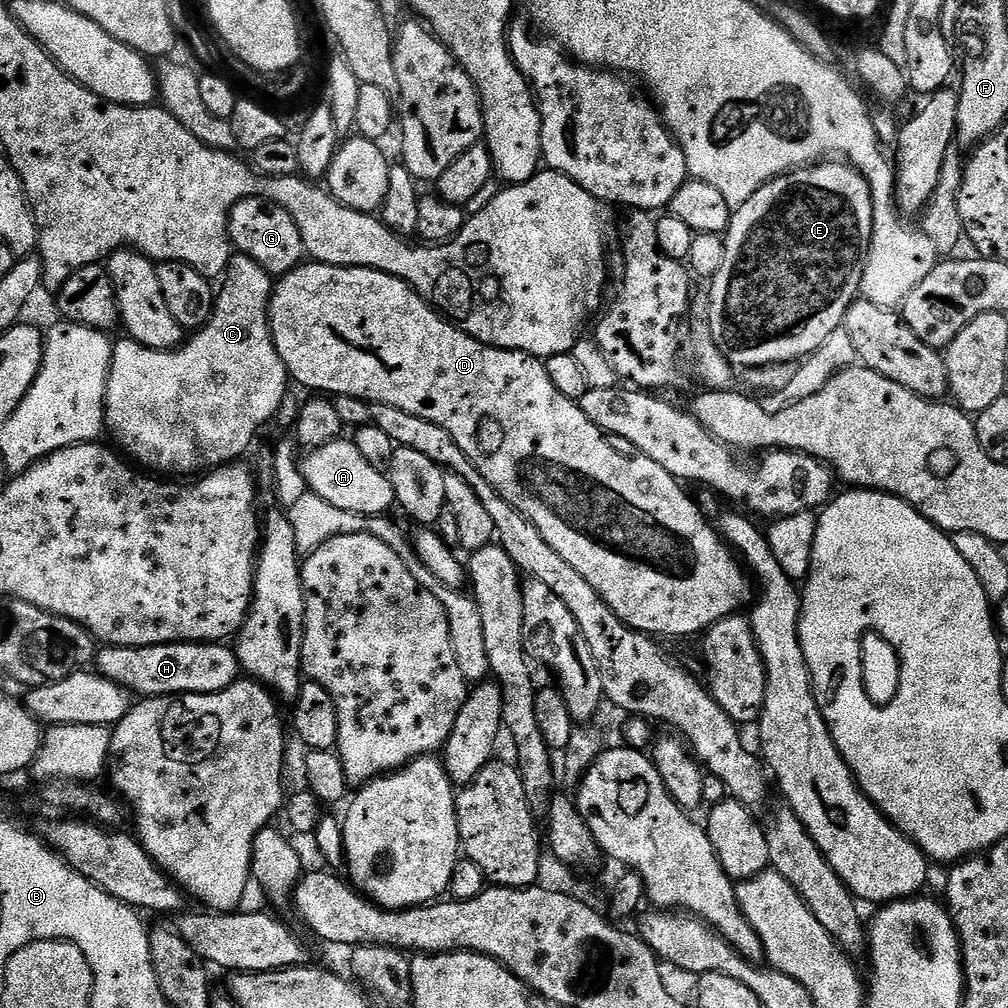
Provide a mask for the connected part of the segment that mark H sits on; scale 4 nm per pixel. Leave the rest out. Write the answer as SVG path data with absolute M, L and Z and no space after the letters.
M181 642L179 644L155 644L149 648L118 648L104 646L95 653L94 668L107 680L113 680L140 698L153 696L183 696L186 692L210 694L221 692L232 685L242 669L236 653L224 642Z

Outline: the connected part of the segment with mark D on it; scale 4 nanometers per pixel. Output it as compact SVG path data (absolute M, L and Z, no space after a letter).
M301 263L293 272L287 272L275 281L272 301L268 307L268 325L272 331L274 346L289 377L295 383L297 380L302 387L313 388L316 391L313 393L316 394L353 396L376 404L398 406L400 410L418 414L418 418L426 418L442 426L442 430L446 430L454 438L454 442L462 446L468 460L482 474L482 478L486 478L486 482L490 482L490 486L494 486L494 490L498 490L502 498L522 510L522 514L526 514L526 518L530 518L534 526L538 526L538 534L542 534L542 538L546 538L546 542L550 542L550 546L554 546L554 550L558 550L558 554L562 554L562 558L566 558L566 562L570 562L570 566L574 566L574 570L578 570L578 574L582 574L582 578L586 578L586 582L590 582L590 586L598 590L612 613L635 632L647 632L653 638L692 636L695 632L703 634L714 622L733 615L739 609L736 607L743 602L744 595L748 592L749 577L746 575L745 565L738 559L737 553L725 543L719 531L713 525L712 528L708 525L699 506L684 493L685 485L666 474L666 470L662 470L658 462L650 462L650 458L630 446L630 442L617 440L594 426L594 422L590 422L586 414L582 414L577 401L554 390L554 382L550 382L550 374L546 374L543 359L528 356L524 352L510 352L506 348L493 348L491 344L476 340L463 327L445 319L407 282L373 268L339 268L333 264Z

